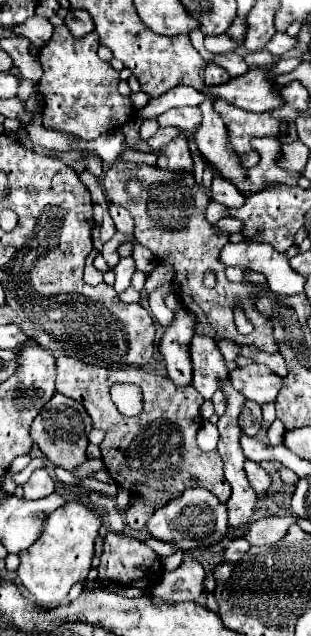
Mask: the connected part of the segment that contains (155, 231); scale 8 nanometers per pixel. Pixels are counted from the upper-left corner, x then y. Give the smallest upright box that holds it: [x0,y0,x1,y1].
[104,159,278,353]

